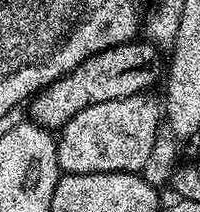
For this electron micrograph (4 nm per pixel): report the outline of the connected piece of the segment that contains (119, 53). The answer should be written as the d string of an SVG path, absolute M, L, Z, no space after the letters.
M133 40L120 42L105 50L99 50L92 54L82 64L78 64L63 78L54 80L42 90L37 90L27 103L31 121L45 130L59 131L82 108L90 104L102 104L106 100L122 100L135 94L151 91L156 77L163 75L166 70L166 62L160 54L151 46L151 41Z

